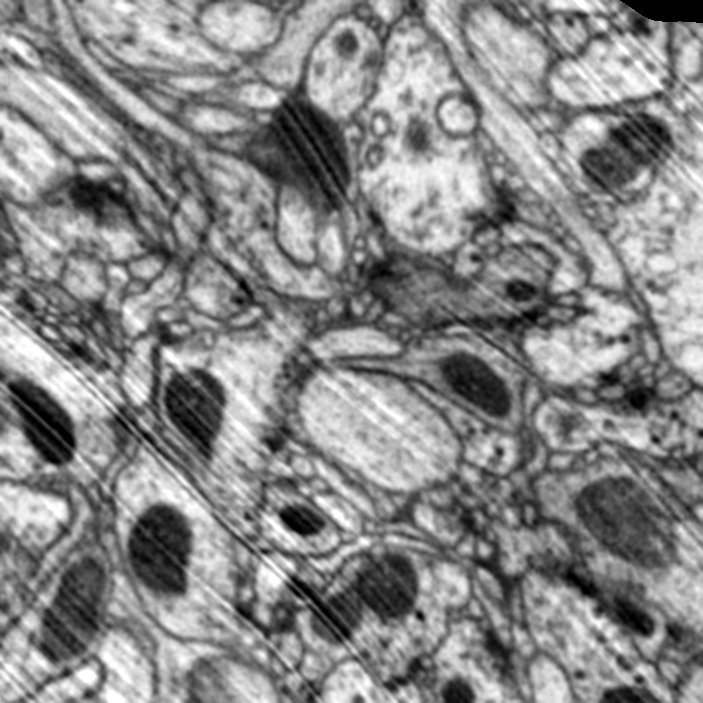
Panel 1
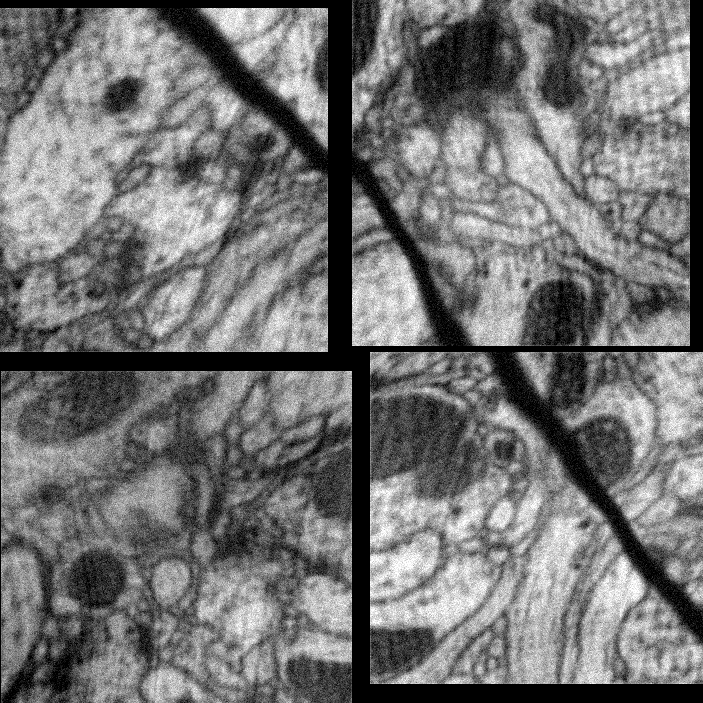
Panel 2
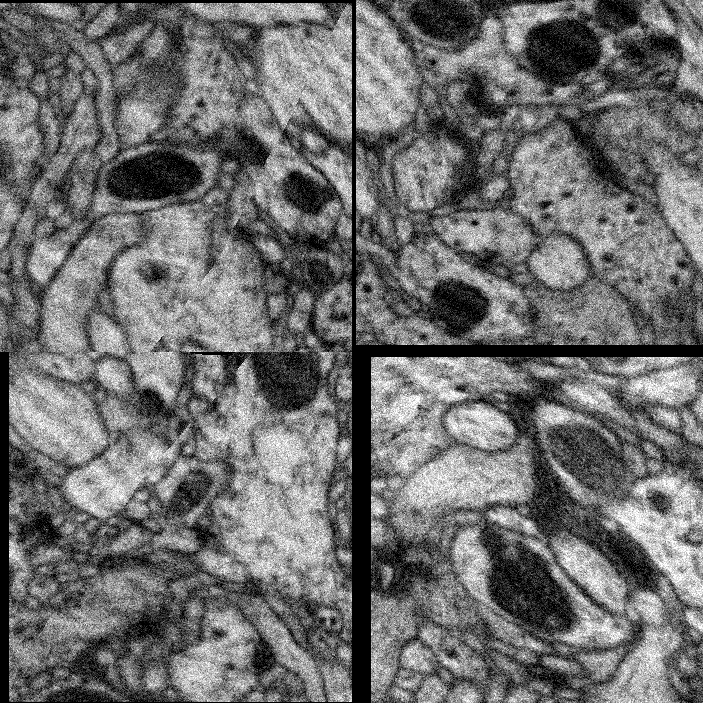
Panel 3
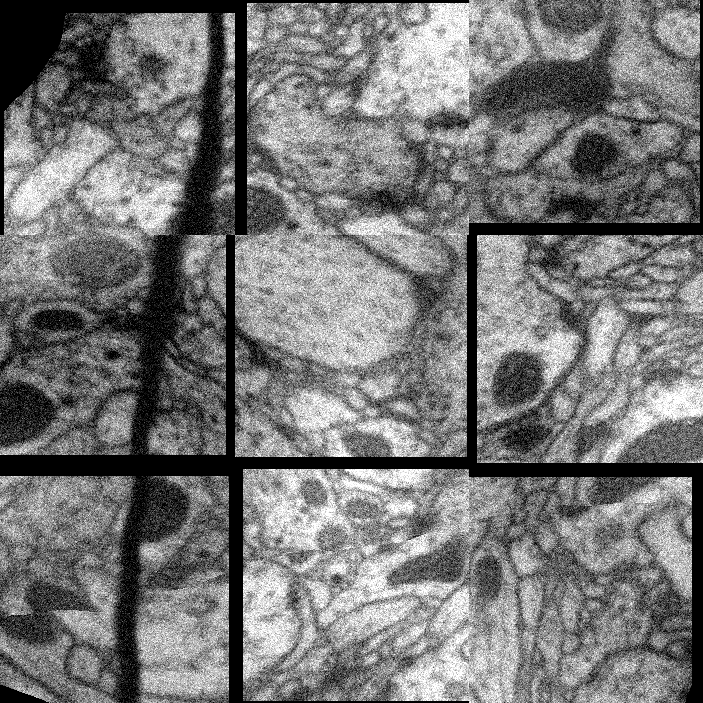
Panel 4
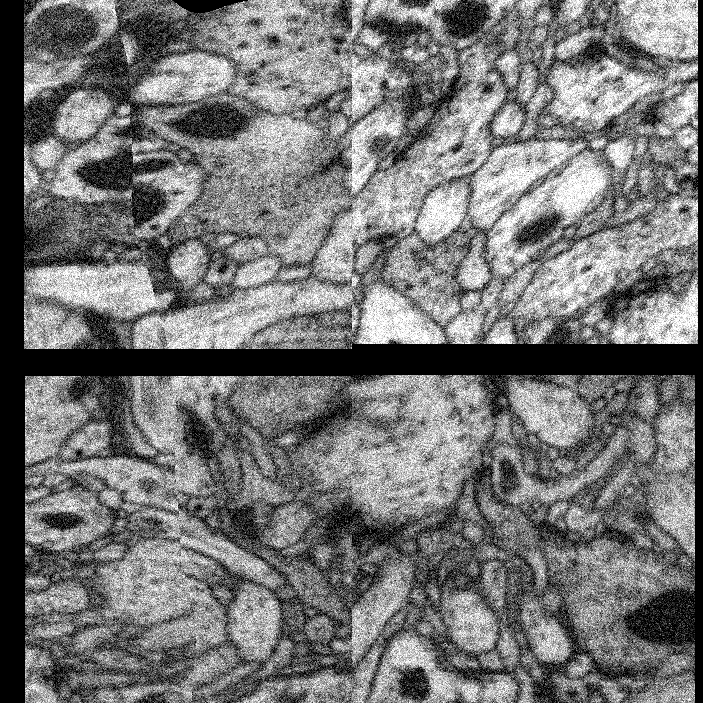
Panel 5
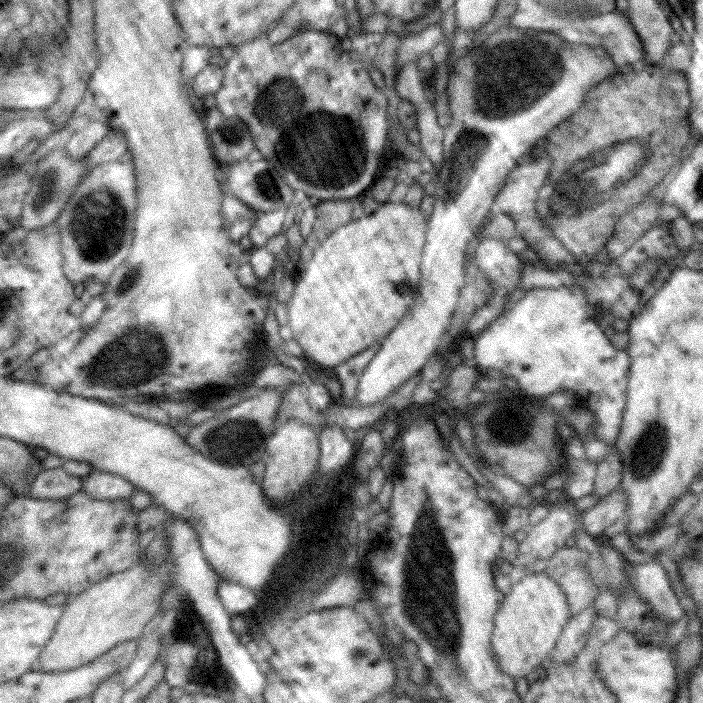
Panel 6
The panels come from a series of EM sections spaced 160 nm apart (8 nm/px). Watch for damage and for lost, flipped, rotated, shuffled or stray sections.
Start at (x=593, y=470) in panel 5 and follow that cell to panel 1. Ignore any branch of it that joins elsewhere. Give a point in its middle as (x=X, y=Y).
(x=612, y=153)

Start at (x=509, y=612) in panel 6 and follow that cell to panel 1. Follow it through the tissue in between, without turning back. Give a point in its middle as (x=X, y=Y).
(x=513, y=59)

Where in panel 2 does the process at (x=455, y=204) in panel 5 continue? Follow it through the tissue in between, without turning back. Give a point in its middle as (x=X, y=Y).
(x=170, y=579)

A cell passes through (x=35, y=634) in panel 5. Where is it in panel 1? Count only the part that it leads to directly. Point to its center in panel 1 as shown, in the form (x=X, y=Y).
(x=181, y=553)

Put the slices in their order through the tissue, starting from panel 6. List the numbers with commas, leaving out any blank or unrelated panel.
6, 2, 1, 4, 3, 5

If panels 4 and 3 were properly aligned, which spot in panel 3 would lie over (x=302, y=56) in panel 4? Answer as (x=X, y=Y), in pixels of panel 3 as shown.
(x=152, y=554)

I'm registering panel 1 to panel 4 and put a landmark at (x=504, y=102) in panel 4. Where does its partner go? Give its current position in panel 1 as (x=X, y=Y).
(x=330, y=176)

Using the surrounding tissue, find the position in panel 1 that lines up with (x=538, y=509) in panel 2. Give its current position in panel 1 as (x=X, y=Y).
(x=257, y=638)

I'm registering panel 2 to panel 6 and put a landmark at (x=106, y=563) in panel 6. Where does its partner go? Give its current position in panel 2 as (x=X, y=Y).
(x=615, y=134)

